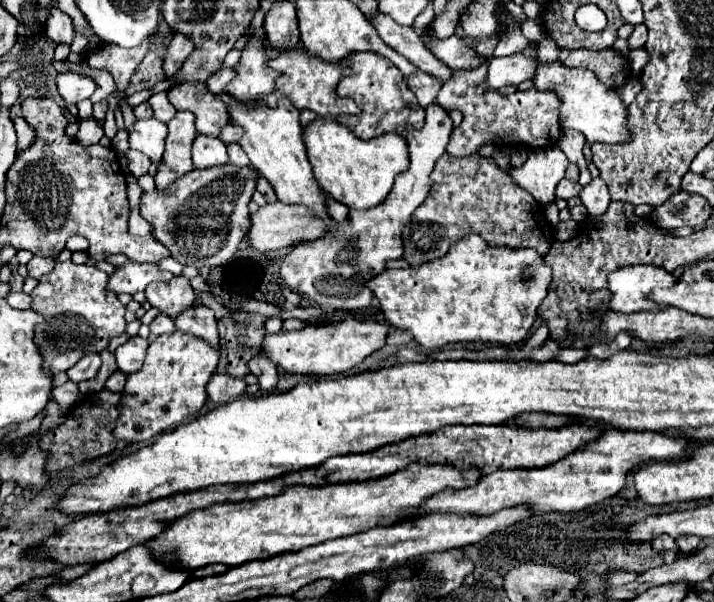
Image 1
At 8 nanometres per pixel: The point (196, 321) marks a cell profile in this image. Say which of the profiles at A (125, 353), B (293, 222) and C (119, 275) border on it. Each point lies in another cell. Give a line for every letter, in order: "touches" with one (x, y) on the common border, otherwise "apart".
A: apart
B: apart
C: apart

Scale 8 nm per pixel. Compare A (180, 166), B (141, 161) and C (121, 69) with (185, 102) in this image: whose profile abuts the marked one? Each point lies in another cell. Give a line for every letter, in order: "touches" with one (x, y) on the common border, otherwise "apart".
A: touches (194, 118)
B: apart
C: apart

